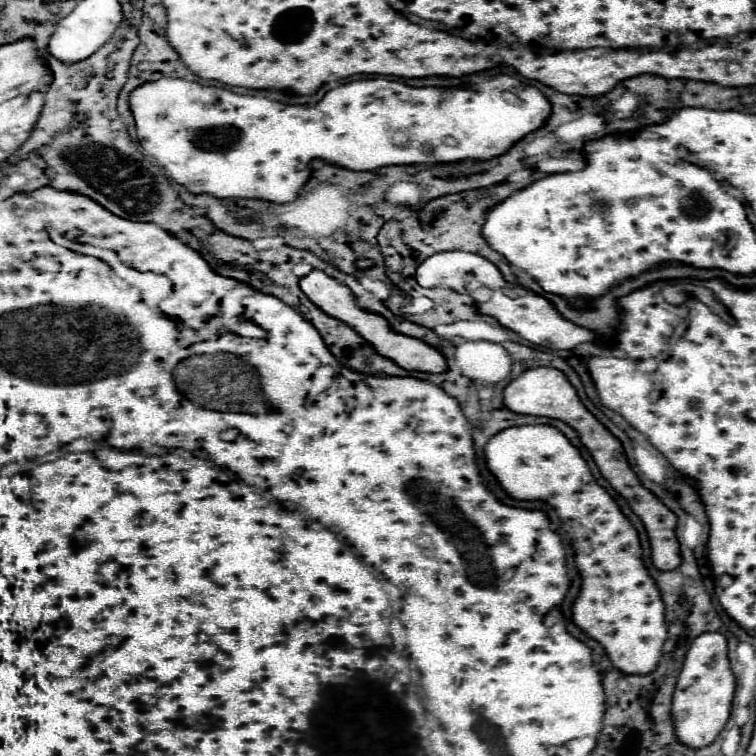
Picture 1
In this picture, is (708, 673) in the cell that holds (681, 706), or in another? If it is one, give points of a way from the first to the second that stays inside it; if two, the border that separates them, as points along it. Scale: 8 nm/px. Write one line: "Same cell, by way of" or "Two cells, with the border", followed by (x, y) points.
Same cell, by way of (698, 687)

